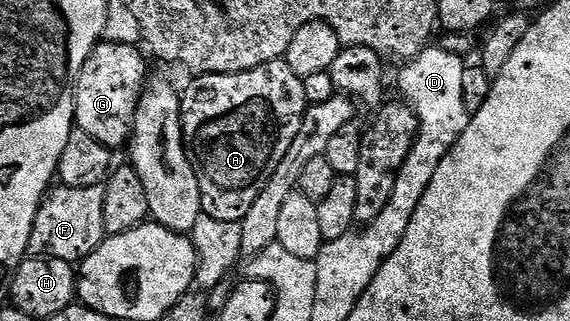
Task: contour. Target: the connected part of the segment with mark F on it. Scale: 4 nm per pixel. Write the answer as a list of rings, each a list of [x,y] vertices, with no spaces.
[[[103,183],[88,187],[64,187],[55,185],[43,196],[43,204],[37,209],[37,217],[33,221],[33,233],[29,237],[28,252],[32,256],[44,259],[60,259],[75,265],[93,254],[103,244],[107,235],[105,229],[105,186]]]

